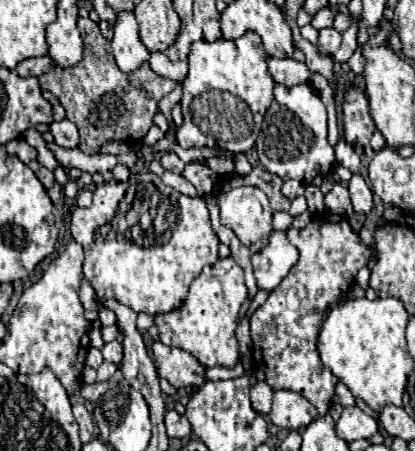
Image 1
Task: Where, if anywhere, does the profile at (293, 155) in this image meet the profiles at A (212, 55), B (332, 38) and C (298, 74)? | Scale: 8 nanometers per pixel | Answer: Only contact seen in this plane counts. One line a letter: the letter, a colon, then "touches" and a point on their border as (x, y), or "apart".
A: touches (264, 115)
B: apart
C: touches (291, 85)

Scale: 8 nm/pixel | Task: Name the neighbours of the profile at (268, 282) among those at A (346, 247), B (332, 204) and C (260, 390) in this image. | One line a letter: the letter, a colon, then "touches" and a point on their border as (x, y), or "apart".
A: touches (293, 264)
B: apart
C: apart

